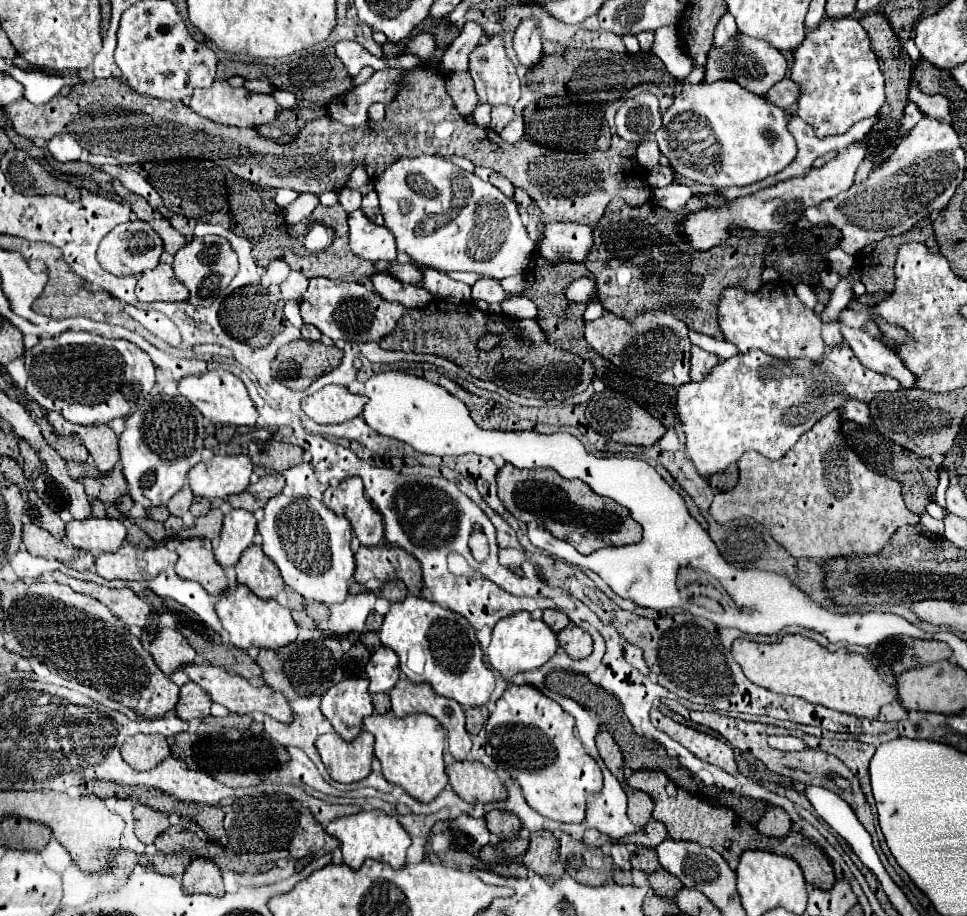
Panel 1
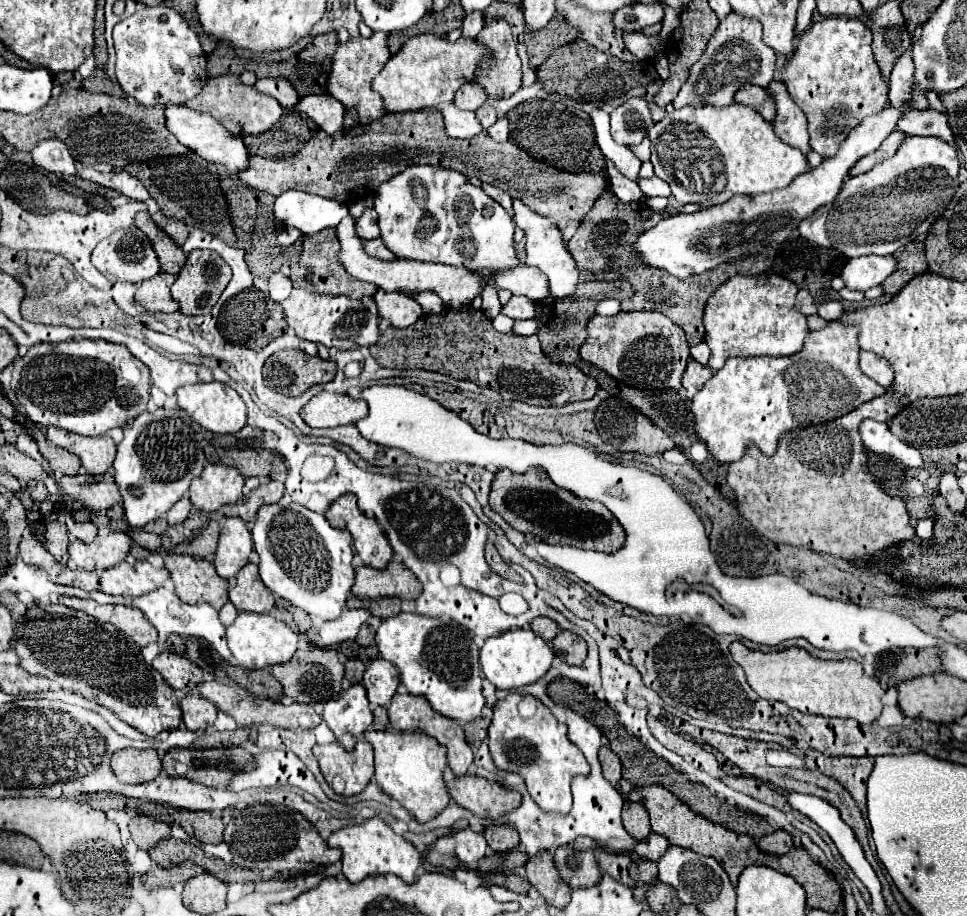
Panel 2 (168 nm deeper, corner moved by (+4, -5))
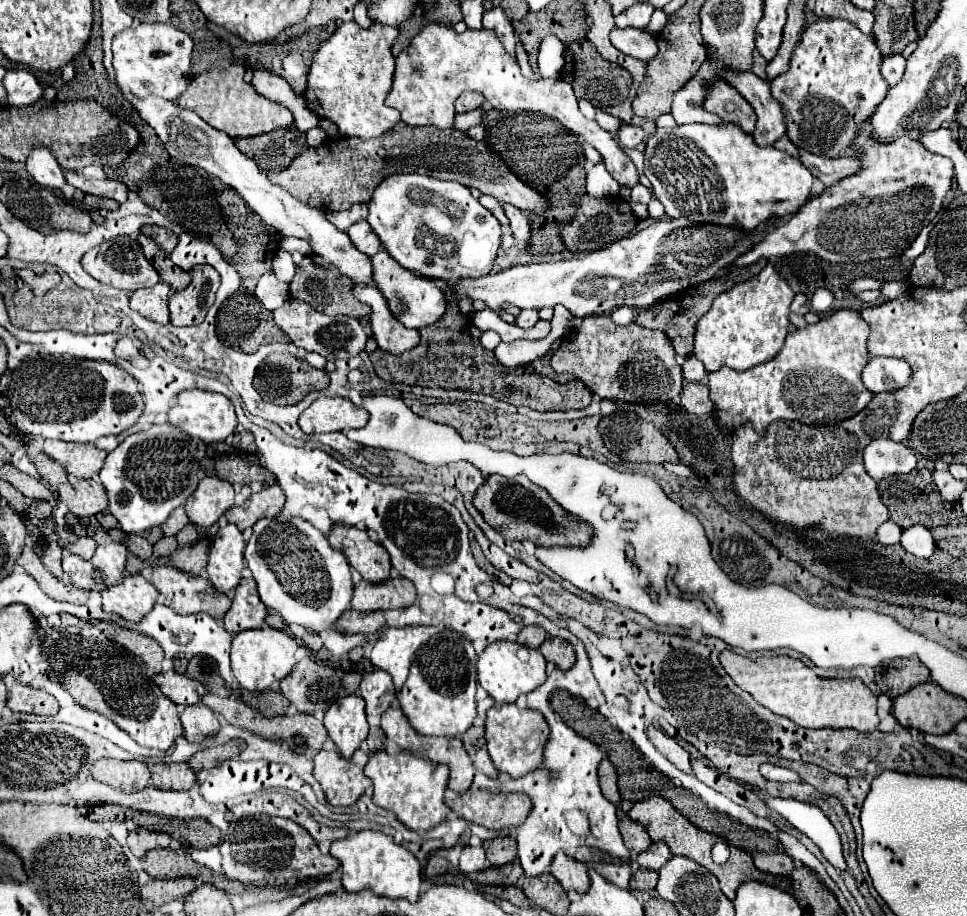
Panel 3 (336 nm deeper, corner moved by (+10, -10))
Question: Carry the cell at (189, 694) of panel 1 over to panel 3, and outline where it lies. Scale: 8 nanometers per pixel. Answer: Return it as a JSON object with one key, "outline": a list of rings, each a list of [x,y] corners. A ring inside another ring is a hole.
{"outline":[[[204,703],[186,707],[182,711],[180,719],[182,719],[182,727],[184,727],[184,737],[190,743],[200,743],[206,737],[216,735],[220,731],[218,717]]]}

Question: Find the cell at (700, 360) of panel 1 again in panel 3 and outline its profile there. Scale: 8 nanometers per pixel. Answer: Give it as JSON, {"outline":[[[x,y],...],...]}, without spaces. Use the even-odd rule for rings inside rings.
{"outline":[[[686,383],[680,395],[680,405],[694,415],[704,415],[714,411],[714,403],[708,397],[708,387],[702,383]]]}

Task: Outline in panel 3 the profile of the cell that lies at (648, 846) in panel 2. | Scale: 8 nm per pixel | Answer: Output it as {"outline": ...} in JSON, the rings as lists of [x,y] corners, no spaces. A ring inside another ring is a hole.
{"outline":[[[664,841],[652,843],[652,847],[648,847],[648,851],[640,853],[636,857],[636,861],[638,861],[640,867],[652,869],[652,871],[660,871],[670,859],[672,859],[672,853],[670,853],[670,849],[668,849],[668,845]]]}

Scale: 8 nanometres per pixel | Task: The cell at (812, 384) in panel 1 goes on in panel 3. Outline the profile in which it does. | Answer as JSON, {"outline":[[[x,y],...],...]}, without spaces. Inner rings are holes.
{"outline":[[[838,309],[814,325],[806,325],[802,329],[790,329],[790,333],[786,335],[784,347],[776,353],[774,359],[766,363],[760,363],[746,371],[734,371],[734,369],[722,367],[714,373],[708,373],[710,399],[716,405],[714,415],[718,419],[720,429],[730,433],[730,429],[736,431],[742,423],[752,421],[754,429],[758,433],[764,433],[770,421],[776,421],[776,419],[790,419],[790,421],[800,421],[810,425],[830,425],[860,413],[872,399],[872,393],[866,391],[860,379],[862,369],[870,361],[870,353],[866,347],[868,337],[870,337],[870,325],[860,317],[860,311]]]}

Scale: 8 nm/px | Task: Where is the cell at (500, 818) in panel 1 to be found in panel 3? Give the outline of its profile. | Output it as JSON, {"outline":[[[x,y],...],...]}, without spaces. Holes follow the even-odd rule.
{"outline":[[[496,837],[484,841],[486,857],[494,867],[514,863],[516,861],[516,839],[514,837]]]}

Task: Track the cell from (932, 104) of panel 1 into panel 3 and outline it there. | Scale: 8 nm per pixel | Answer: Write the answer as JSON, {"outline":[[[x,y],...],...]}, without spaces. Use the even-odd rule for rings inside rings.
{"outline":[[[886,55],[886,59],[880,65],[880,73],[888,81],[888,85],[894,87],[902,79],[904,67],[906,67],[906,59],[902,55]]]}

